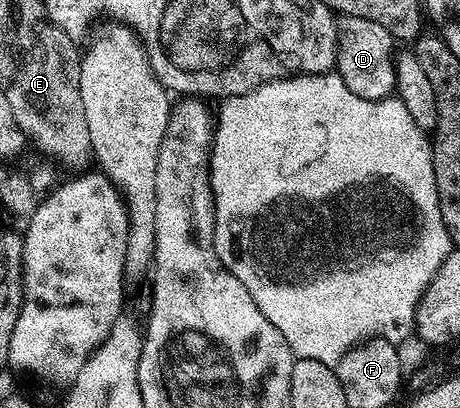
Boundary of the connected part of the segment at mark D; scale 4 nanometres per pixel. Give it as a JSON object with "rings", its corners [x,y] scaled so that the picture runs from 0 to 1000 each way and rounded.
{"rings":[[[743,39],[735,49],[735,154],[733,184],[743,189],[748,211],[793,245],[835,245],[859,223],[861,100],[857,91],[800,44]]]}

